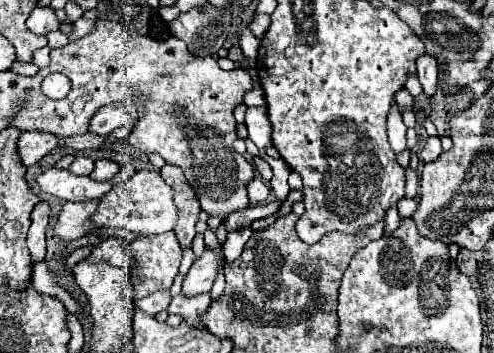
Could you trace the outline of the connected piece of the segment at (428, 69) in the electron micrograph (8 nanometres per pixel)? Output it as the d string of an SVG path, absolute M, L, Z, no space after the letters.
M423 54L417 58L417 76L423 84L423 92L427 96L433 96L439 82L439 70L437 70L437 60L431 58L431 54Z

